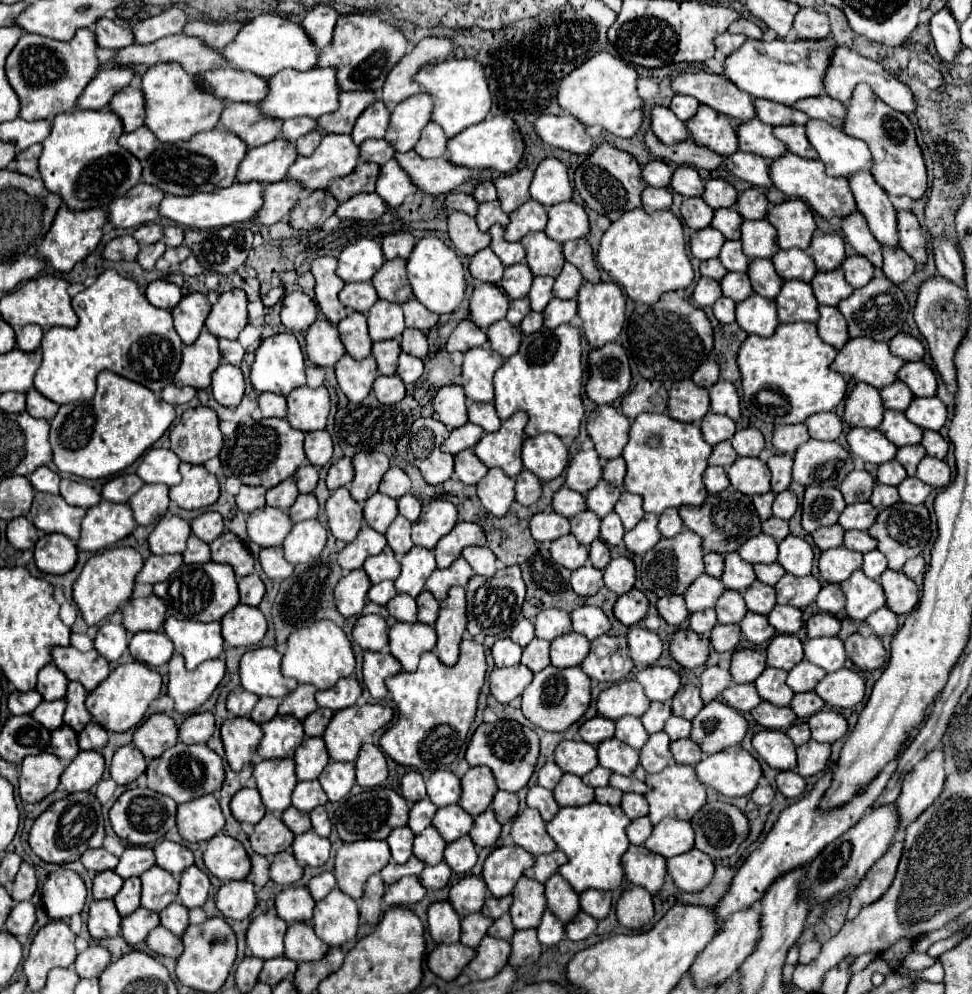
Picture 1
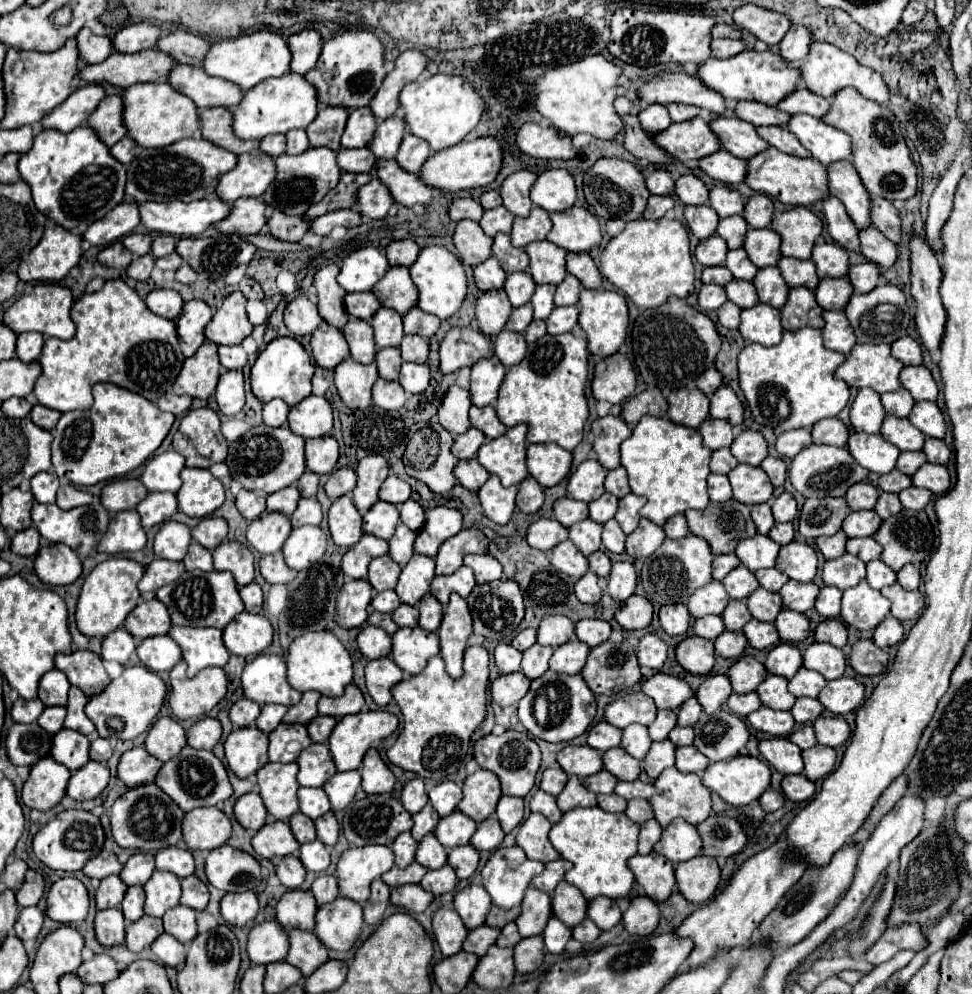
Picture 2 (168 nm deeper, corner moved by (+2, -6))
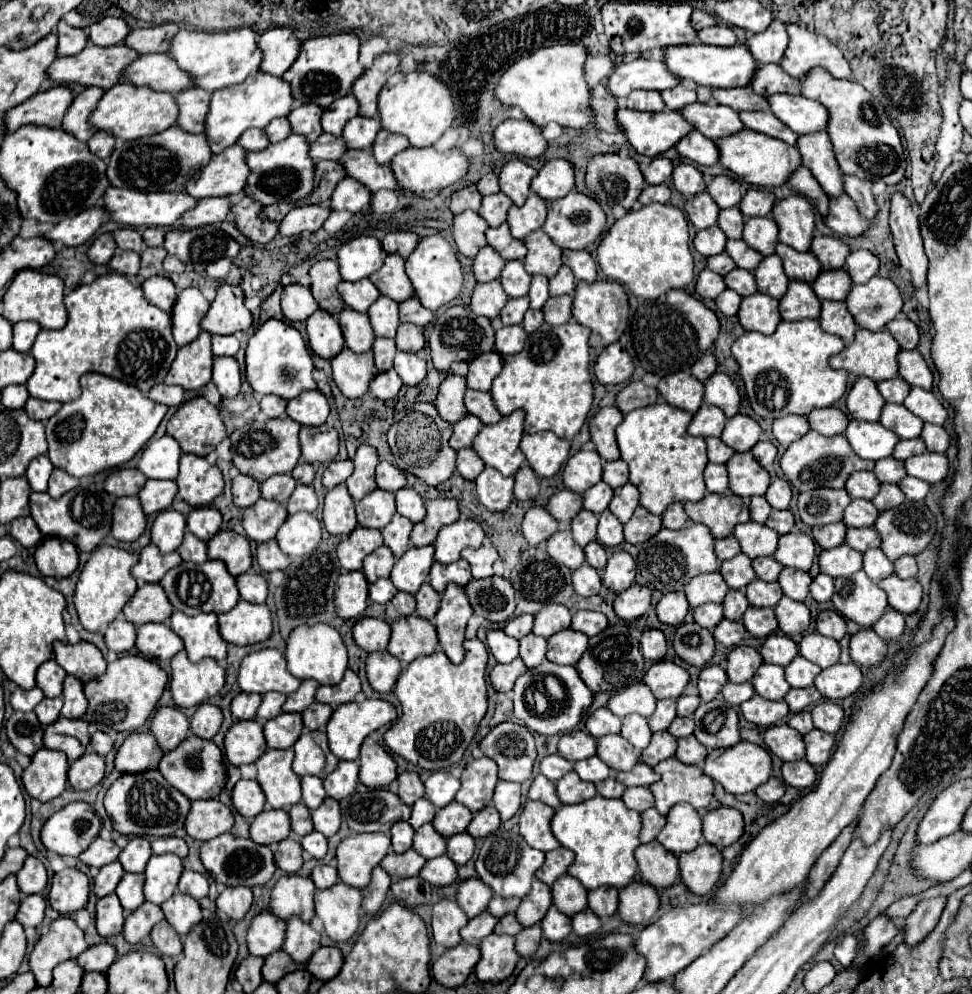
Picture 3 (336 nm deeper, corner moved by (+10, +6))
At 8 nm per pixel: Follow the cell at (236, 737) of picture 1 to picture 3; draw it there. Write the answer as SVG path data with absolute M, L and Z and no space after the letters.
M257 720L235 722L225 736L225 754L233 766L251 764L267 750L263 726Z

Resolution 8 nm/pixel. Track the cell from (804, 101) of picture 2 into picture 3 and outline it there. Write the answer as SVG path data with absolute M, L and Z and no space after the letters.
M763 64L755 72L755 78L751 78L751 88L759 96L771 96L771 94L799 94L801 82L791 78L781 70L779 64Z

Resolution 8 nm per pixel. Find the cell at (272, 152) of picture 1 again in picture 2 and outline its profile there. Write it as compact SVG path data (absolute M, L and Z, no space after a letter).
M261 150L247 152L239 156L235 170L221 176L217 196L231 204L237 198L249 196L259 198L273 180L275 180L275 158L263 154Z

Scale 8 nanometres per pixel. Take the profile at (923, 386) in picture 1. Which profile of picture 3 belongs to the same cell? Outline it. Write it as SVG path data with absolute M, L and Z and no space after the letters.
M901 350L899 356L899 376L911 386L921 386L923 390L931 390L933 372L919 354L919 350Z

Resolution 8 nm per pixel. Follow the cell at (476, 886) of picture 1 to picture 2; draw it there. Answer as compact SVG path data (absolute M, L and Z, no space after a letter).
M469 884L455 894L455 910L461 916L463 924L473 930L485 924L485 916L491 908L491 898L481 884Z

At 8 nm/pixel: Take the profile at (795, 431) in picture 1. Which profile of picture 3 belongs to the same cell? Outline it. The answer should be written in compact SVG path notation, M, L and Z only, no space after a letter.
M785 416L785 418L779 418L773 422L773 436L783 446L793 444L807 432L809 432L809 424L807 424L805 416Z

